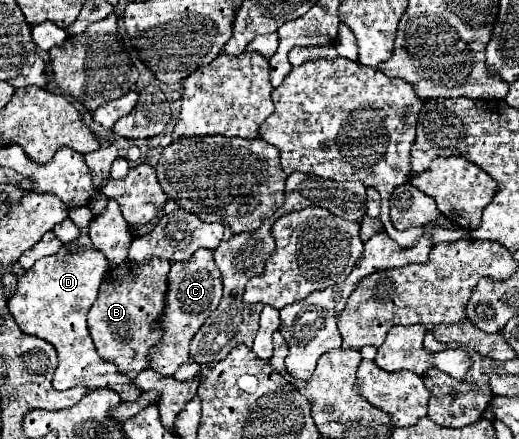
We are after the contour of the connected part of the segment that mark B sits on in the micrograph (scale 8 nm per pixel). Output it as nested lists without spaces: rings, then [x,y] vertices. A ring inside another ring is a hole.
[[[152,259],[148,263],[132,263],[118,265],[118,269],[110,269],[100,285],[98,299],[88,311],[88,329],[94,339],[98,353],[116,363],[116,367],[134,379],[140,371],[150,367],[150,349],[162,341],[162,329],[158,329],[158,321],[164,313],[164,295],[168,285],[170,263]]]

